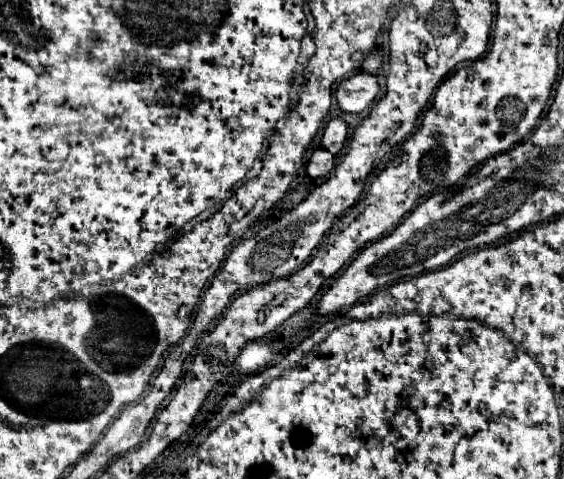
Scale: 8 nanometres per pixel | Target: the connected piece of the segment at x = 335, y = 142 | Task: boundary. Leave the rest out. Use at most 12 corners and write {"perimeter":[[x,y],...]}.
{"perimeter":[[342,118],[326,124],[322,146],[332,154],[344,148],[348,124]]}

